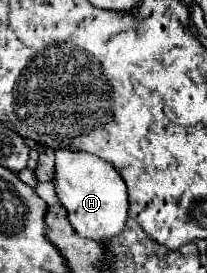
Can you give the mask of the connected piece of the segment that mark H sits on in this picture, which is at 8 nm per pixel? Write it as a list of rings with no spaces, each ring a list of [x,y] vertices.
[[[56,149],[56,193],[68,211],[68,219],[78,235],[94,241],[114,237],[124,231],[128,219],[128,193],[122,177],[110,163],[90,155],[66,149]]]

